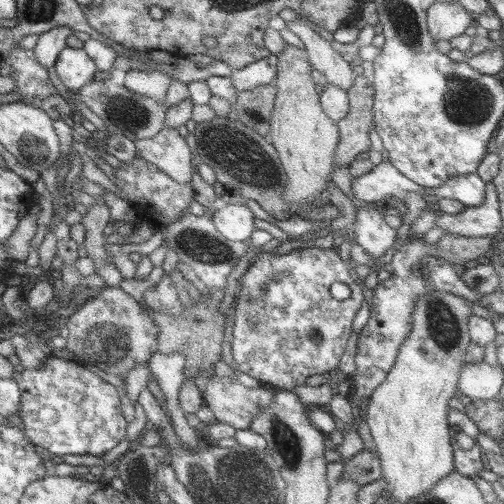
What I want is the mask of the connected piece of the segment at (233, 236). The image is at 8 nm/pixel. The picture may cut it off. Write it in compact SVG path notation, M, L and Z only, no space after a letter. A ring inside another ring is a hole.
M228 204L218 209L211 219L216 230L228 240L244 241L255 231L254 214L246 204Z

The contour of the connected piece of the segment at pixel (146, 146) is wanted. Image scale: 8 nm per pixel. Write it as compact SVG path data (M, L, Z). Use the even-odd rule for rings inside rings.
M163 127L153 138L134 140L136 153L180 184L191 184L191 151L178 131Z

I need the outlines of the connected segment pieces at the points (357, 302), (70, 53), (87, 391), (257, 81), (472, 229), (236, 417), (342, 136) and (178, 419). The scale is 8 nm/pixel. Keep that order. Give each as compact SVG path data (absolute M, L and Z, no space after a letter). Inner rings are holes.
M299 248L276 257L268 252L255 256L242 276L240 297L232 313L236 316L232 356L240 372L256 378L260 383L290 391L294 386L303 385L308 376L334 370L352 334L352 320L362 306L362 289L362 284L353 280L350 275L350 264L344 262L334 248ZM334 282L348 284L351 288L350 296L344 300L332 297L330 286Z
M66 48L58 54L56 72L68 91L78 92L93 82L97 68L82 49Z
M51 356L46 364L42 368L34 368L30 370L24 369L22 372L15 372L12 378L17 382L17 385L21 388L21 408L19 408L19 415L22 418L22 424L24 427L24 434L26 438L36 446L41 446L46 448L53 456L64 456L65 454L75 454L75 455L90 455L90 456L104 456L109 450L112 450L114 446L121 444L121 442L127 436L127 422L122 415L120 407L120 394L114 385L108 383L105 379L102 379L97 371L93 369L86 369L82 365L79 365L74 360L68 361L65 359L60 359L55 356Z
M271 54L246 67L234 69L228 78L237 92L271 85L276 79L276 55Z
M486 183L484 203L478 207L466 207L458 214L443 214L437 216L435 226L442 228L443 234L455 234L468 238L495 237L502 226L499 212L499 199L494 185Z
M216 374L206 383L202 391L203 404L212 410L216 422L229 424L236 430L248 429L254 417L264 408L269 407L274 395L274 389L265 389L263 386L249 388L239 380Z
M357 76L346 92L348 115L336 124L339 130L339 144L333 156L336 166L349 165L354 156L369 152L371 146L368 132L373 128L374 88L369 77Z
M156 351L147 365L151 378L162 389L166 403L165 413L173 424L175 435L178 435L184 446L198 452L203 445L201 432L188 425L185 410L179 403L179 392L187 379L184 374L186 361L187 358L182 353L162 354Z

